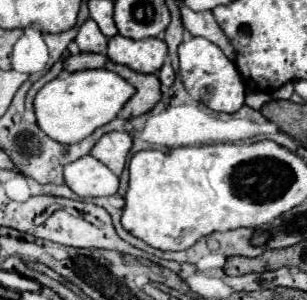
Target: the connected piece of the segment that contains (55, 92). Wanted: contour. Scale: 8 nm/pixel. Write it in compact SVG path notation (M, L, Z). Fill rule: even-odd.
M88 69L88 71L76 71L68 73L62 71L56 79L46 83L34 99L34 113L38 127L54 141L72 145L88 135L92 135L98 127L110 123L124 103L134 95L136 89L128 85L120 75L106 71L106 69Z

